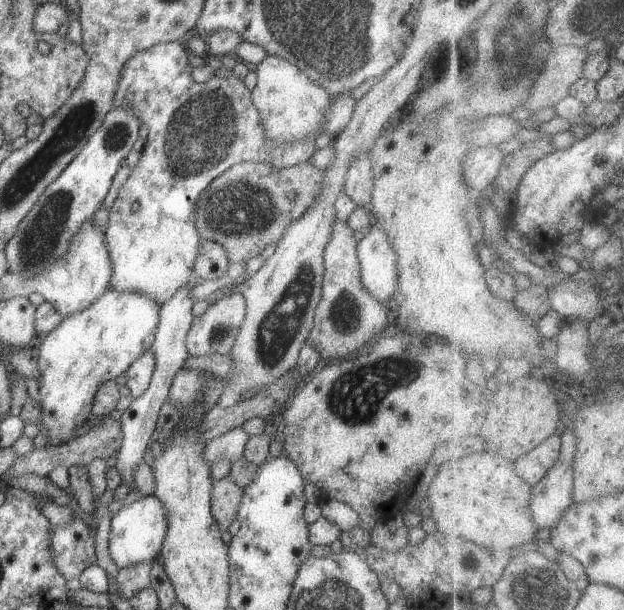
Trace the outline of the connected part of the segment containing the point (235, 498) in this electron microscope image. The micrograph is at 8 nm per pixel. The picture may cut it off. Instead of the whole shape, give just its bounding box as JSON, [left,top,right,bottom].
[211,479,243,532]

